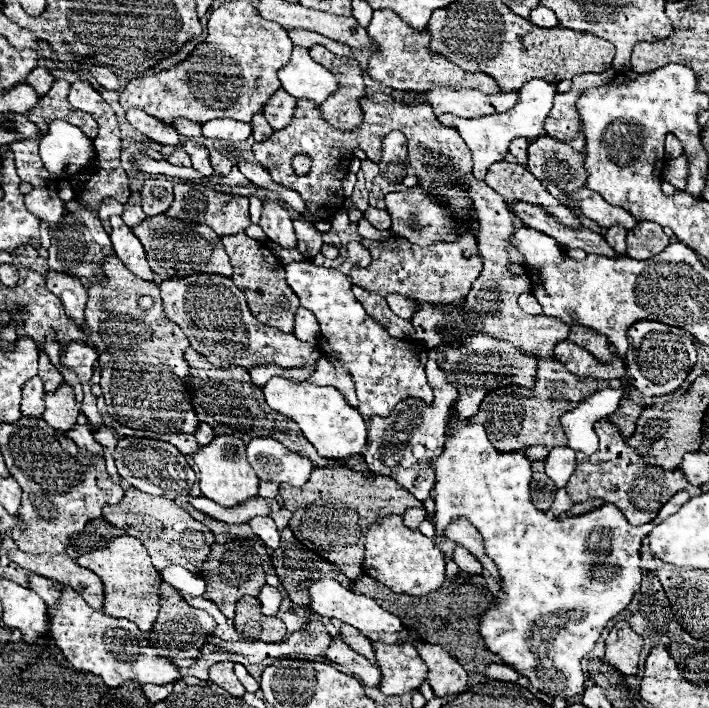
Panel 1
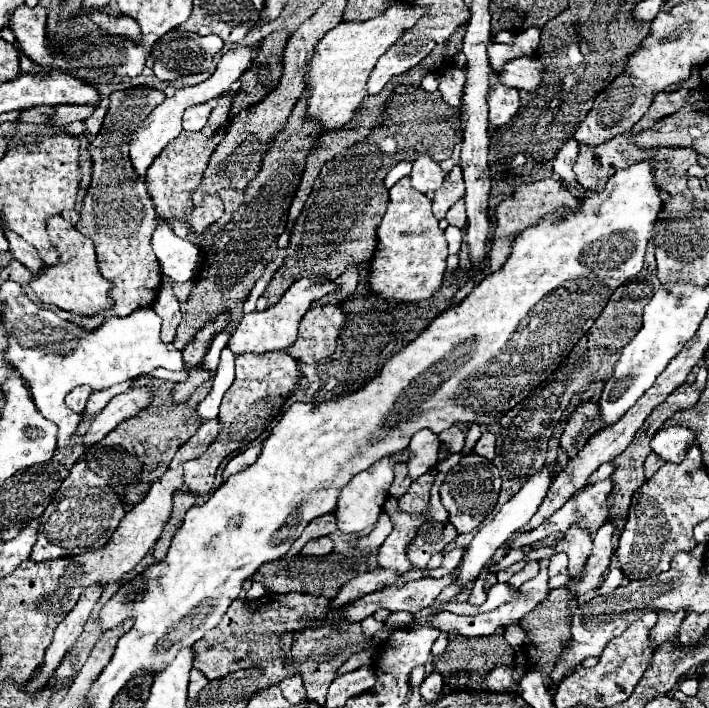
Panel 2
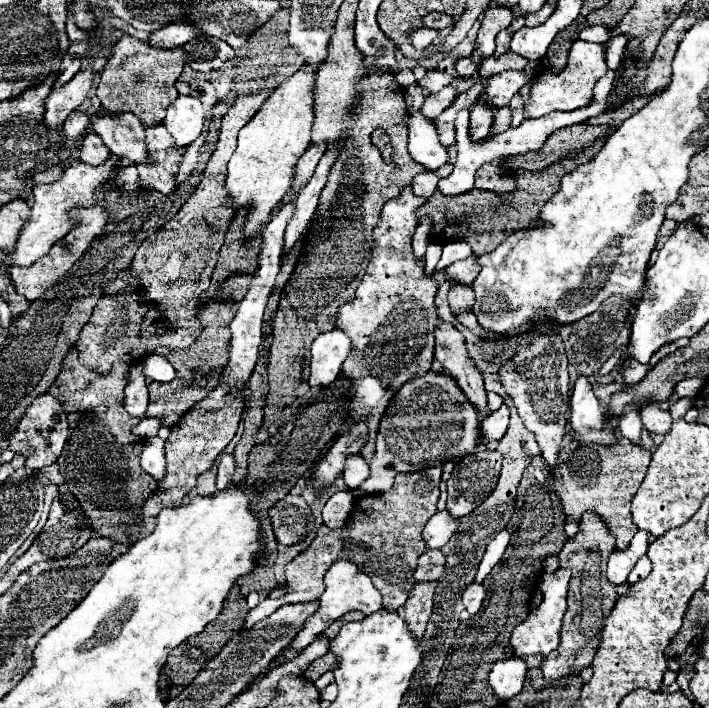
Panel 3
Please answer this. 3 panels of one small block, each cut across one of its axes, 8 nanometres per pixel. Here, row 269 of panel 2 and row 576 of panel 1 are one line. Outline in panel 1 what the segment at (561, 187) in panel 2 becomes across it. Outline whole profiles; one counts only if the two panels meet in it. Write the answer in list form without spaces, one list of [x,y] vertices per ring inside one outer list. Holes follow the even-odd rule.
[[[456,520],[448,526],[446,530],[446,538],[464,546],[468,552],[472,552],[472,556],[476,556],[476,560],[480,560],[480,564],[492,574],[492,578],[500,584],[500,574],[496,570],[496,564],[486,556],[484,552],[484,542],[480,540],[480,532],[476,532],[476,528],[472,524],[468,524],[468,520]]]

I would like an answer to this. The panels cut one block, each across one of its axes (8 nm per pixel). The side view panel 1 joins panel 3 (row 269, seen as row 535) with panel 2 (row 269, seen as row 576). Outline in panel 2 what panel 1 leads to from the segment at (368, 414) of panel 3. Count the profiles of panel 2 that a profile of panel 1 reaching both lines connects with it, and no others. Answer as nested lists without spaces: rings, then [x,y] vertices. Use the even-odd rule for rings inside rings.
[[[402,178],[394,188],[390,188],[390,202],[378,226],[378,246],[372,256],[370,290],[378,292],[378,302],[384,302],[390,296],[396,298],[396,294],[386,292],[398,292],[398,302],[430,298],[442,284],[446,258],[446,238],[432,214],[432,200],[414,190],[410,178]]]

